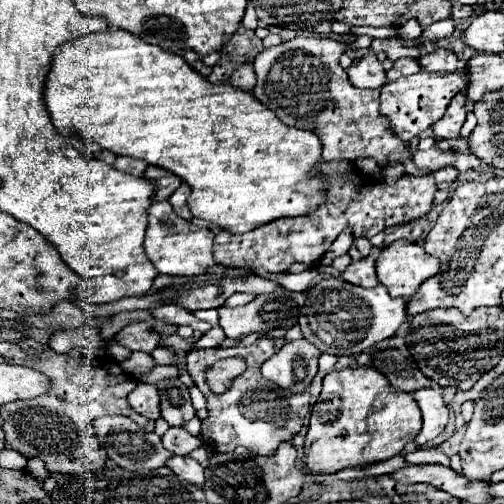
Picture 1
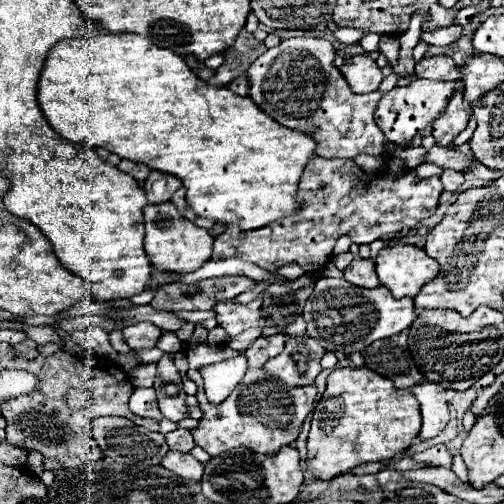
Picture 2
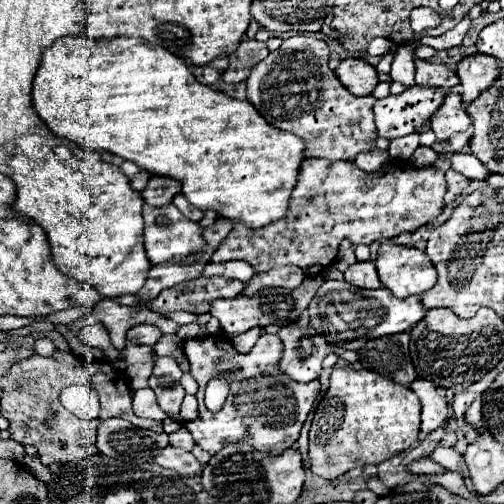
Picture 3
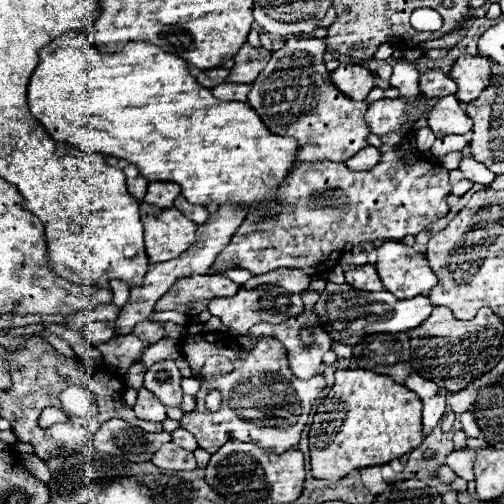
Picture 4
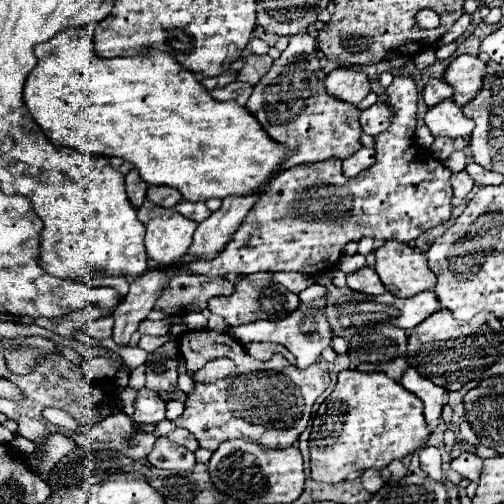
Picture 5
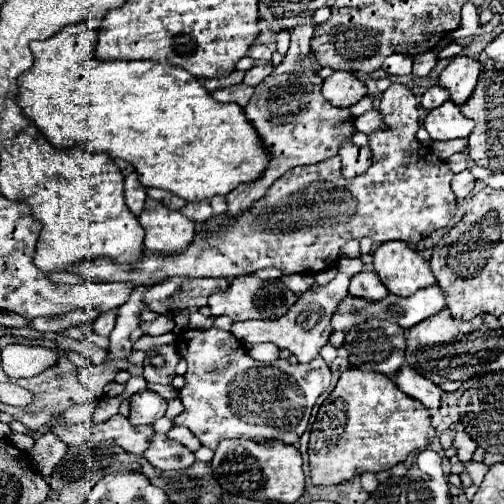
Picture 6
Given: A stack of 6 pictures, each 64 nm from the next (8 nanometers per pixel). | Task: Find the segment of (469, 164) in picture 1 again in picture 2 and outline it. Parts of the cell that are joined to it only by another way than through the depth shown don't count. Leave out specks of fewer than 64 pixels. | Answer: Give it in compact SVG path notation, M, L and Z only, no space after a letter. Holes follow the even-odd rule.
M476 160L467 170L463 171L464 174L468 172L473 173L473 175L485 181L492 181L494 178L502 176L502 172L498 172L498 170L490 170L490 168L487 168Z

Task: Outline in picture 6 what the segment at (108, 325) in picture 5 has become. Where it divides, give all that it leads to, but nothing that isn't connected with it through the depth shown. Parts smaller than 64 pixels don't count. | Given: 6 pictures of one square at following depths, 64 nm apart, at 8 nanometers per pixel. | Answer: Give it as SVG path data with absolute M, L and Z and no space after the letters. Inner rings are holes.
M114 310L100 314L98 320L94 322L94 334L98 334L98 336L110 336L110 332L114 328L114 322L116 322L116 312Z

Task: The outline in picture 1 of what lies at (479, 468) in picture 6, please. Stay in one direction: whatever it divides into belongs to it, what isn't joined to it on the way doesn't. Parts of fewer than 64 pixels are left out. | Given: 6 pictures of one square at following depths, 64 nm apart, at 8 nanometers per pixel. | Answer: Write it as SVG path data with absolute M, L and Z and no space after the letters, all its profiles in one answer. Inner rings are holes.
M414 448L412 452L406 452L404 460L410 462L410 464L436 464L436 462L444 464L444 466L450 464L448 456L444 456L442 452L438 452L438 450L422 450L422 448Z

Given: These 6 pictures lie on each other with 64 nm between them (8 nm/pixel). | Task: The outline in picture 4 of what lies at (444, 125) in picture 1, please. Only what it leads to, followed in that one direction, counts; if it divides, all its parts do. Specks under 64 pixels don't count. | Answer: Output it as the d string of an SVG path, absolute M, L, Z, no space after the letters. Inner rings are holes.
M450 94L440 98L436 106L428 112L428 126L432 128L436 138L442 138L448 134L466 134L472 128L472 120L464 112L456 96Z

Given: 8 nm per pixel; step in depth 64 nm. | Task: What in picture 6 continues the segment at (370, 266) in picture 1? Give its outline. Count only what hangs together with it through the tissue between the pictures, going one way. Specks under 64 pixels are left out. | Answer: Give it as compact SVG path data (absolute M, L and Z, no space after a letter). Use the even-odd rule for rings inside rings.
M362 270L350 278L350 294L366 300L382 300L388 290L374 270Z

